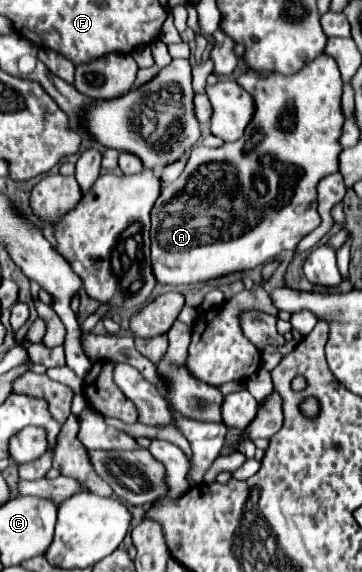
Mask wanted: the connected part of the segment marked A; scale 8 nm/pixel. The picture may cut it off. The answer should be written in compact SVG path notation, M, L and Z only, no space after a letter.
M320 54L318 58L314 58L306 68L302 68L300 72L292 74L292 76L282 76L282 74L270 74L266 78L260 78L254 72L246 72L236 80L246 92L250 92L254 96L256 102L256 112L254 112L254 120L248 124L244 136L236 142L224 144L220 148L206 148L206 146L196 146L192 148L190 160L184 168L184 172L162 190L158 202L152 208L152 272L154 278L160 284L194 284L194 282L204 282L210 278L218 278L230 272L244 272L250 268L256 268L260 264L266 264L270 260L274 260L276 256L280 256L280 252L284 250L294 250L296 244L310 234L314 228L318 228L320 224L320 216L318 216L318 196L316 196L316 184L320 178L332 174L338 170L338 154L340 154L340 144L338 138L342 134L342 110L340 110L340 96L342 96L342 76L340 70L336 66L336 60L328 54Z

